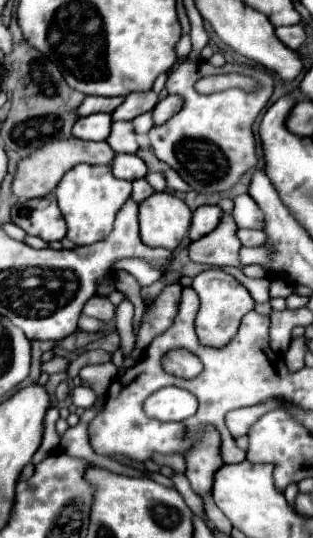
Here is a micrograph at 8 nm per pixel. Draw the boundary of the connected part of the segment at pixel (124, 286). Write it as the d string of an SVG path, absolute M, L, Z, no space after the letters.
M118 271L116 273L116 289L124 291L128 295L128 299L136 307L136 313L134 313L134 319L132 319L132 327L134 327L134 335L138 335L138 321L140 321L140 317L144 313L144 301L140 299L140 287L138 287L136 279L130 273Z

